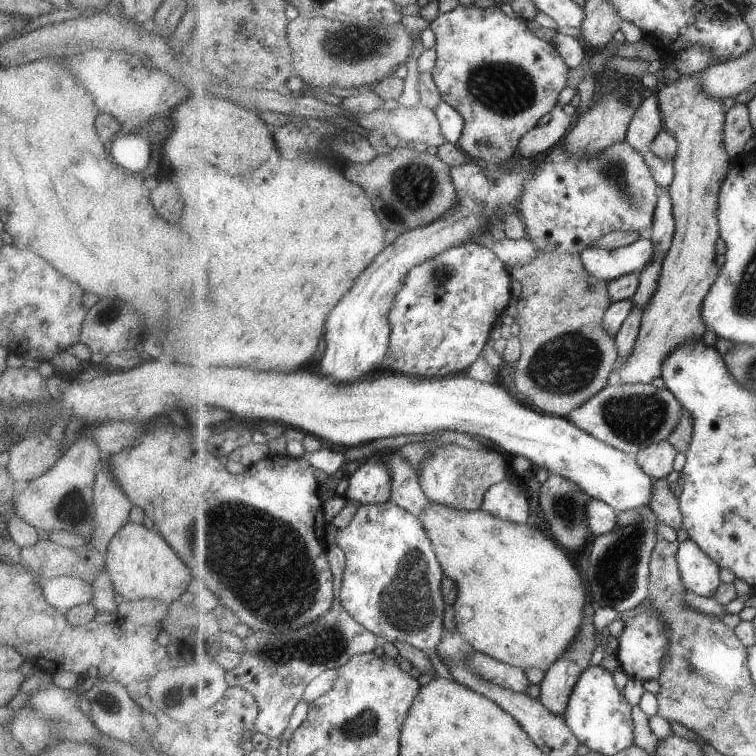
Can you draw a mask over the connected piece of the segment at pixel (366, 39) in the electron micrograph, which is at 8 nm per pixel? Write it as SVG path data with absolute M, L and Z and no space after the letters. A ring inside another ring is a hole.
M299 14L288 23L288 39L293 49L293 75L305 82L305 89L363 88L391 75L393 70L407 64L416 47L413 34L403 21L389 24L385 20L346 24L327 17L307 19Z

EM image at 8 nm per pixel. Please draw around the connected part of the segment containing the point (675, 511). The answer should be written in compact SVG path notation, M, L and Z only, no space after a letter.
M665 478L655 479L653 500L649 506L658 514L660 520L675 531L684 528L684 516L680 507L680 496L673 494L673 489Z

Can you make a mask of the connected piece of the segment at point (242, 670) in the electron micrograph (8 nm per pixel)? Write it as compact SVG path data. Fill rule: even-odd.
M330 544L327 558L334 572L335 602L329 612L325 612L319 620L299 628L295 632L269 632L252 631L244 639L242 652L243 664L235 670L228 671L227 682L230 686L241 687L255 695L259 704L259 716L255 722L255 730L269 738L280 739L281 734L289 728L293 710L301 702L307 686L329 668L339 669L347 664L357 654L373 652L381 643L374 632L367 630L363 624L355 620L350 612L343 606L341 600L342 582L347 568L347 556L338 544Z

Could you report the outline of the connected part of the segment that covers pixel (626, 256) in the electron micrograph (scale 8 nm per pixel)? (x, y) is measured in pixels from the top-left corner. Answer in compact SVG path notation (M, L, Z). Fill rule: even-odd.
M646 236L629 246L615 250L591 246L583 250L581 256L587 270L595 278L610 283L629 272L642 273L648 262L655 260L655 252L655 242Z

